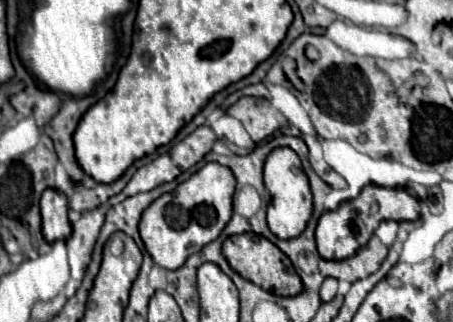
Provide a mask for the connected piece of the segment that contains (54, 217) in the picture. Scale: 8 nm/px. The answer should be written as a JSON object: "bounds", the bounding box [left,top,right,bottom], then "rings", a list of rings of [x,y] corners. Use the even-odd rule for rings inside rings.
{"bounds":[41,187,71,241],"rings":[[[47,187],[41,197],[41,217],[43,217],[43,233],[47,241],[67,239],[71,233],[71,223],[67,217],[69,201],[57,189]]]}

